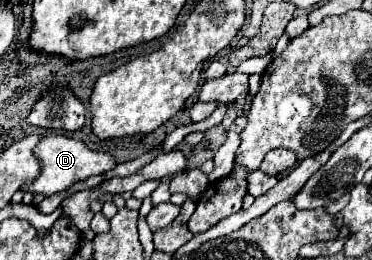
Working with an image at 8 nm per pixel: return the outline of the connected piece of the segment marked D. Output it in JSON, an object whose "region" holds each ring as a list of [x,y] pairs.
{"region":[[[57,133],[41,137],[39,145],[35,145],[35,159],[39,159],[41,173],[39,173],[37,179],[23,185],[23,191],[29,191],[33,195],[45,195],[45,197],[49,197],[53,193],[59,193],[59,191],[65,191],[73,183],[83,181],[87,177],[103,175],[105,171],[115,167],[115,157],[113,155],[91,151],[91,149],[85,147],[83,141],[67,137],[67,135],[57,135]]]}

